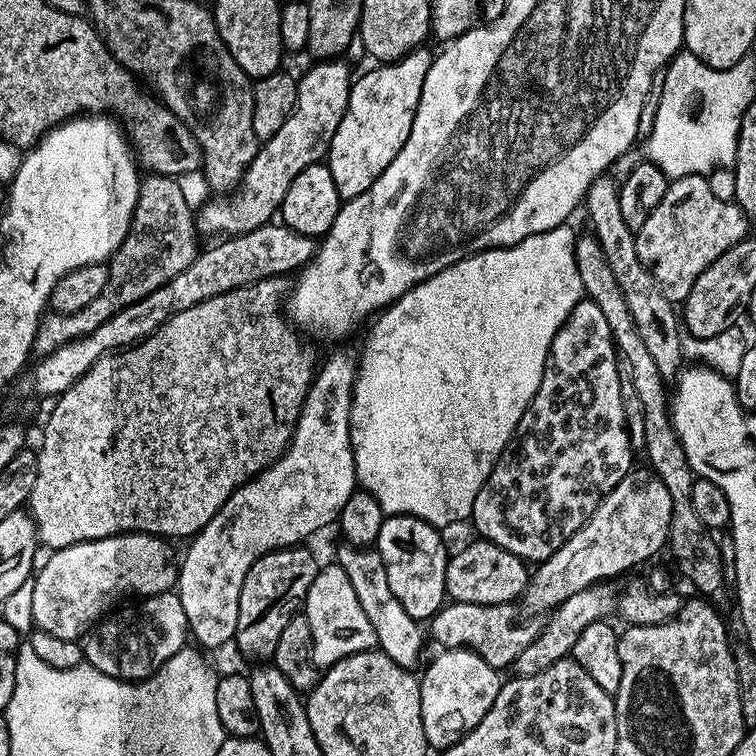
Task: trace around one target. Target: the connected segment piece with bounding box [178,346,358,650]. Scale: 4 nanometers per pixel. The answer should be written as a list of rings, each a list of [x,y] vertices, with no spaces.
[[[336,346],[328,356],[328,361],[319,365],[312,385],[304,399],[292,442],[286,451],[279,456],[270,467],[259,472],[257,476],[236,488],[234,494],[210,518],[210,522],[191,537],[188,549],[178,564],[178,595],[182,602],[182,610],[186,610],[188,631],[191,639],[201,649],[220,648],[223,644],[231,645],[238,626],[238,598],[242,590],[242,582],[246,582],[246,574],[258,558],[268,552],[276,552],[279,548],[291,548],[299,545],[307,536],[323,530],[327,524],[337,523],[342,506],[357,491],[356,467],[352,453],[352,391],[356,381],[358,367],[357,349]]]

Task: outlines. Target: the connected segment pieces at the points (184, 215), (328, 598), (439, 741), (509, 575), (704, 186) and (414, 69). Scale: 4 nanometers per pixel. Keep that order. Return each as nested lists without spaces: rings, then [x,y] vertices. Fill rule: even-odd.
[[[155,174],[145,175],[140,182],[140,193],[132,215],[130,230],[122,246],[118,246],[111,260],[107,261],[108,281],[102,294],[98,294],[98,298],[90,302],[90,306],[82,306],[82,310],[78,310],[72,316],[44,315],[40,319],[38,334],[34,338],[33,353],[37,357],[49,356],[51,352],[66,346],[70,341],[98,330],[98,326],[102,326],[106,318],[146,298],[146,294],[170,282],[174,274],[182,274],[182,270],[186,270],[186,266],[194,262],[198,251],[196,240],[198,241],[198,233],[194,211],[182,198],[176,178]]]
[[[329,562],[325,568],[323,565],[317,571],[314,582],[304,599],[302,614],[310,622],[310,634],[314,638],[312,657],[316,667],[321,670],[331,668],[342,658],[350,658],[359,652],[370,652],[377,647],[374,626],[370,622],[370,618],[366,618],[362,605],[358,602],[358,594],[354,594],[354,586],[350,586],[350,578],[346,578],[346,570],[342,570],[335,562]]]
[[[449,648],[438,652],[438,656],[425,668],[419,677],[419,700],[422,702],[423,734],[426,735],[428,745],[438,752],[444,751],[452,744],[456,744],[465,732],[472,729],[485,717],[494,704],[494,699],[500,693],[502,683],[501,673],[489,666],[485,659],[468,648]]]
[[[476,538],[473,544],[466,545],[461,552],[453,551],[449,555],[444,591],[455,602],[512,604],[523,597],[529,575],[530,568],[525,561],[502,550],[502,546]]]
[[[707,175],[683,176],[669,183],[666,198],[658,202],[654,214],[646,218],[646,226],[636,233],[638,258],[658,282],[658,290],[666,294],[669,302],[679,305],[694,290],[694,282],[698,282],[698,274],[706,266],[722,258],[730,246],[746,239],[748,227],[748,217],[735,202],[714,196]]]
[[[421,46],[401,60],[381,63],[374,67],[373,72],[355,77],[346,114],[342,114],[338,130],[334,130],[326,157],[326,165],[333,175],[341,201],[353,200],[358,198],[358,194],[370,190],[386,166],[398,158],[398,150],[406,146],[422,98],[422,82],[426,82],[426,74],[434,59],[433,53],[426,49]]]

